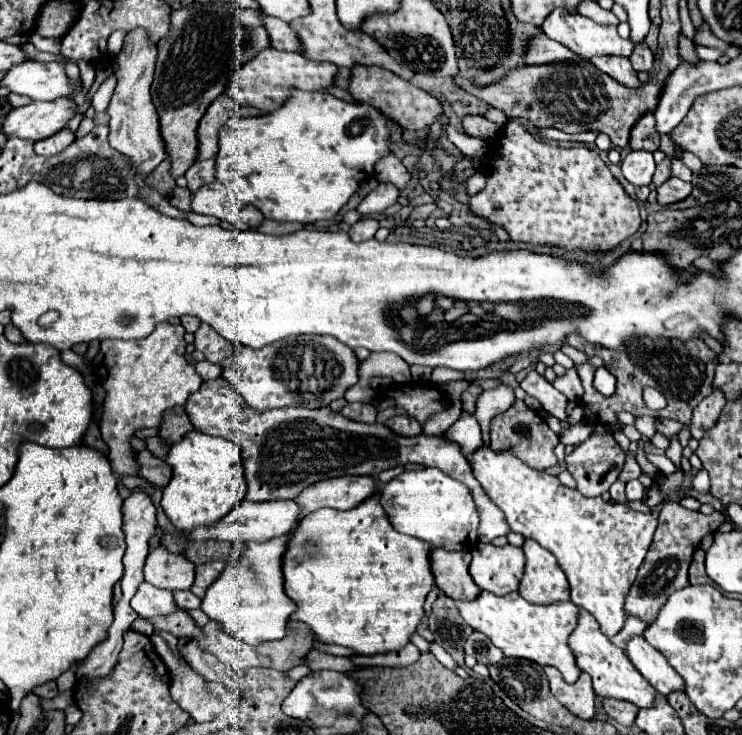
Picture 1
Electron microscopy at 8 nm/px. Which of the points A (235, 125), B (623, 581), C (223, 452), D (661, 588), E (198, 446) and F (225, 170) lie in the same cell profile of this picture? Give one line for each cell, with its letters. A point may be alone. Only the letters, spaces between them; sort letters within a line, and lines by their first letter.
A F
B
C E
D

